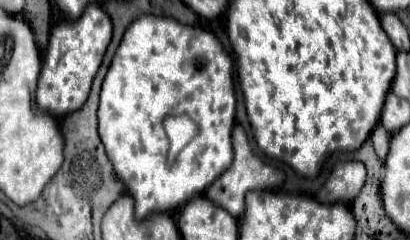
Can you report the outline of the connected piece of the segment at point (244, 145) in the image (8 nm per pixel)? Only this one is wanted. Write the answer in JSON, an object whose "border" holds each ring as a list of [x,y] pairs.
{"border":[[[240,125],[234,127],[232,133],[232,149],[234,149],[234,161],[232,165],[208,187],[208,191],[204,193],[214,205],[226,209],[228,213],[232,213],[232,217],[242,217],[244,213],[244,195],[252,189],[278,189],[284,183],[284,171],[266,165],[258,155],[252,153],[248,137],[244,133],[244,129]]]}

